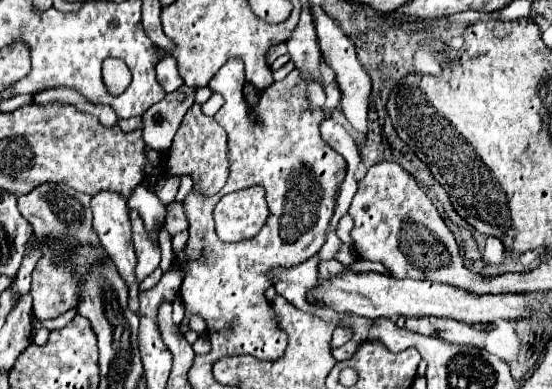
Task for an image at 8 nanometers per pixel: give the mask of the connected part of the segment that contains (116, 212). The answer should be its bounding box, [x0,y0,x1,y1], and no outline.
[91,193,139,313]

